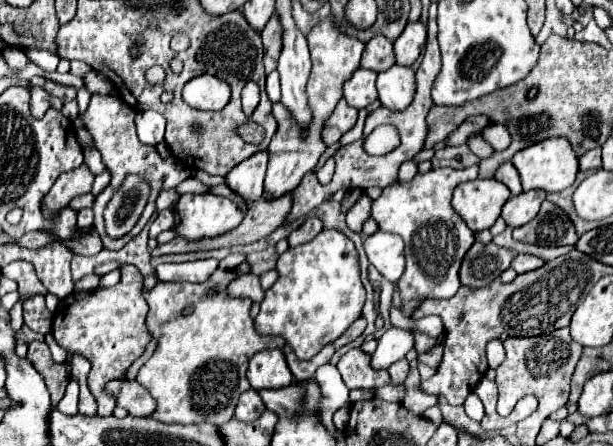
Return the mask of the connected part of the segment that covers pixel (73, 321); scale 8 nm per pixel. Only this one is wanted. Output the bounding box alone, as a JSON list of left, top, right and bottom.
[53,265,153,417]

